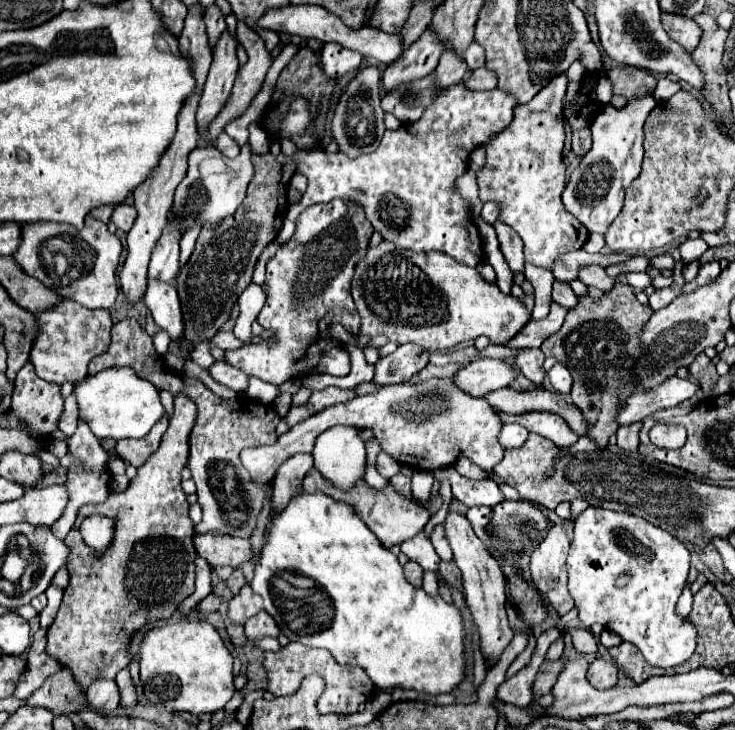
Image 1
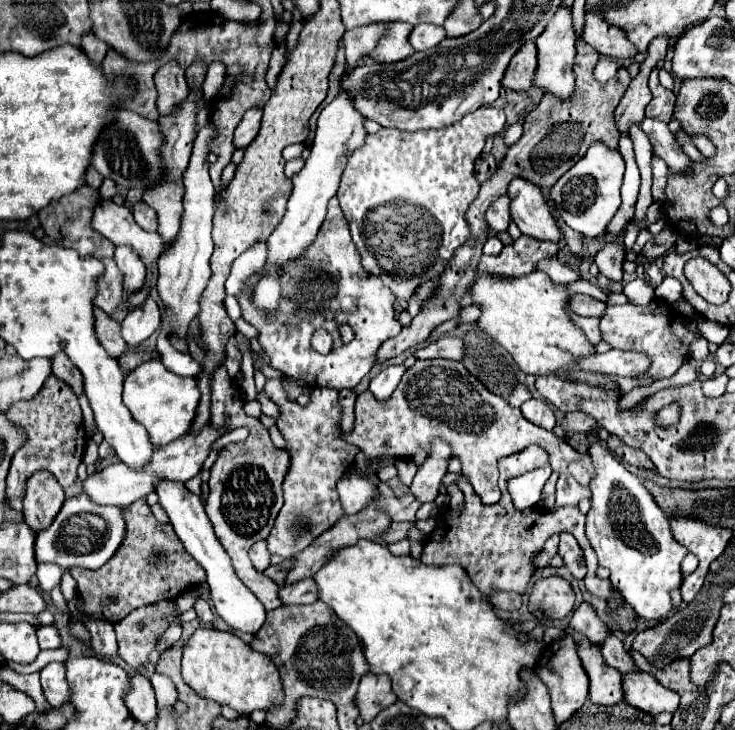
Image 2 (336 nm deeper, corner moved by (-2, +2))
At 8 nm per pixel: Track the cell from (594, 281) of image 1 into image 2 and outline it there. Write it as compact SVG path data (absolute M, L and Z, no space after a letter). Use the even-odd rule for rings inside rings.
M517 180L509 184L507 196L511 198L511 218L521 234L551 240L555 244L559 242L561 234L541 188L535 188L525 180Z

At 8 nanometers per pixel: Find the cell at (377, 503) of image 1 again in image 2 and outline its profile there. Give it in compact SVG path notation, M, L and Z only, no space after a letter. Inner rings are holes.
M435 438L431 442L431 450L429 456L425 458L425 462L419 466L411 490L415 492L415 498L421 502L433 502L439 494L439 486L441 486L441 478L447 474L447 464L451 460L453 452L451 446L443 440L443 438Z

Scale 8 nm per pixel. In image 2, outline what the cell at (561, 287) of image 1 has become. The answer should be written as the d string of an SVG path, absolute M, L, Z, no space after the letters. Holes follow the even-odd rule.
M573 294L571 298L571 312L579 314L579 316L595 316L595 318L601 318L605 314L605 304L587 296L587 294Z

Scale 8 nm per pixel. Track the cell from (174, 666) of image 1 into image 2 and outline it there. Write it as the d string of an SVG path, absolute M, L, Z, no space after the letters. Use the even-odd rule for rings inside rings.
M199 628L189 638L183 650L183 680L201 698L221 702L223 706L231 706L241 714L269 710L283 704L285 698L279 670L267 654L253 650L231 632L219 632L213 628Z

